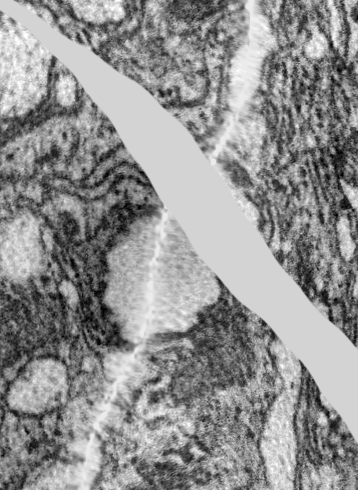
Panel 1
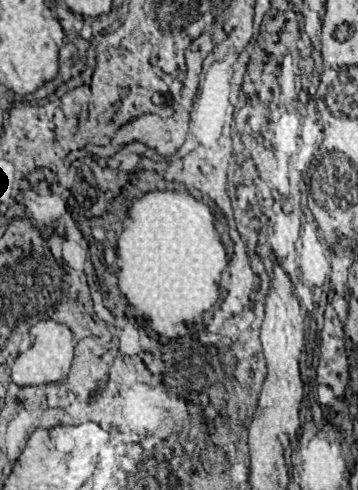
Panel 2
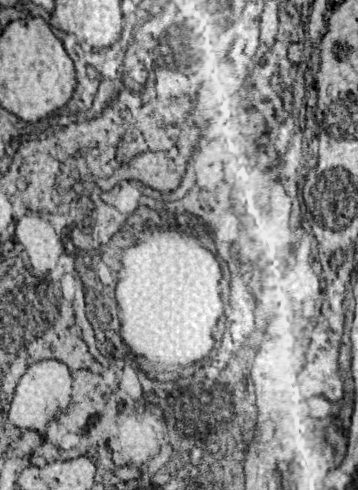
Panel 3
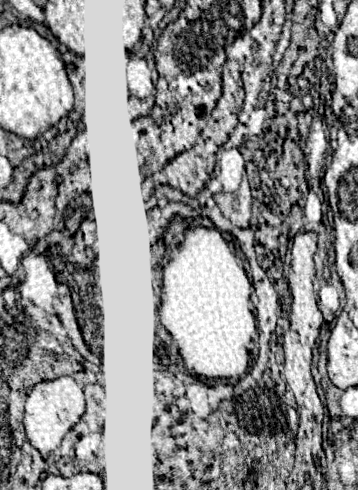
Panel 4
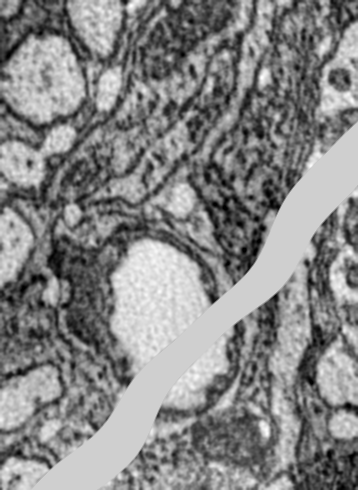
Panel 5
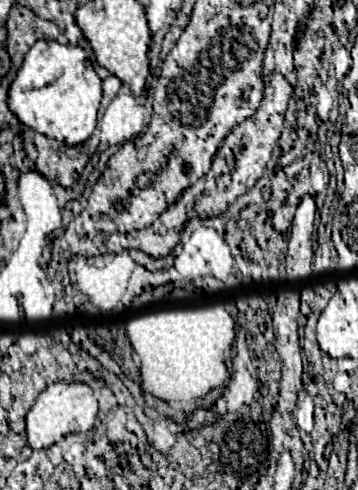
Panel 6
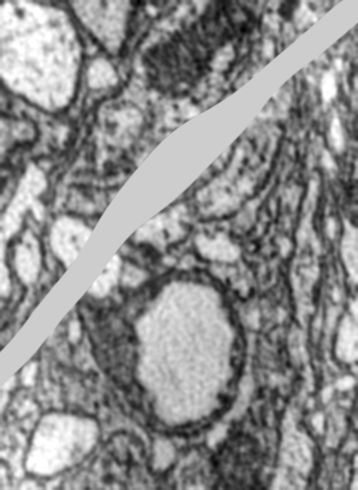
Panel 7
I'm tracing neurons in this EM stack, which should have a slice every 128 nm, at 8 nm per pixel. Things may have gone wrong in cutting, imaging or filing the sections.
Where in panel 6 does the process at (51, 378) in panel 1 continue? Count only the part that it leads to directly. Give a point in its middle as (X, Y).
(64, 408)

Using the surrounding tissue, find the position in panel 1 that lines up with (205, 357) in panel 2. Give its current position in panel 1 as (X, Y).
(210, 371)

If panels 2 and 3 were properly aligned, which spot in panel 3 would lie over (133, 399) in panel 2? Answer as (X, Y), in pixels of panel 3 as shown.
(130, 423)

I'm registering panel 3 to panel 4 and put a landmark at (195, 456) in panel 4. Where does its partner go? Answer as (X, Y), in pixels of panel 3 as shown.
(125, 461)

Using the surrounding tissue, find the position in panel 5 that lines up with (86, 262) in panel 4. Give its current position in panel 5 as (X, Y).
(87, 238)

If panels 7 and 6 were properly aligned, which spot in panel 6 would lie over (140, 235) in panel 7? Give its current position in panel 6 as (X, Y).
(137, 259)

